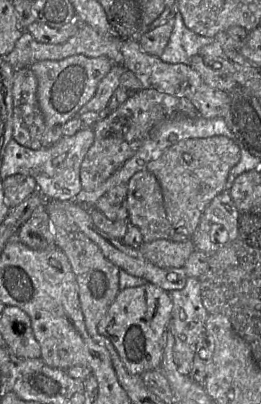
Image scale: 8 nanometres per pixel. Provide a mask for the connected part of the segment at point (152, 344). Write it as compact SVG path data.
M147 283L120 290L97 331L115 348L128 373L141 375L160 368L165 348L165 334L172 318L173 302L167 291Z

